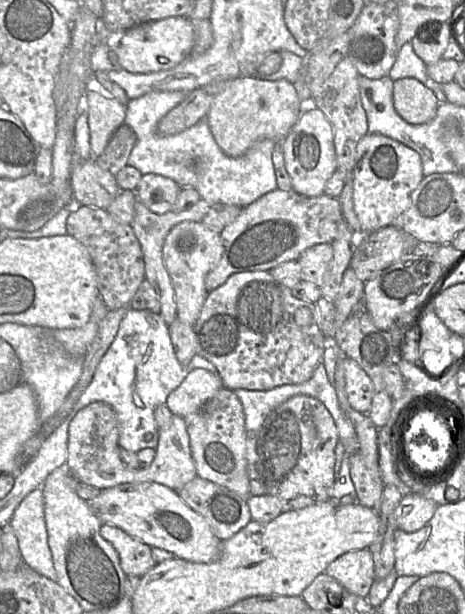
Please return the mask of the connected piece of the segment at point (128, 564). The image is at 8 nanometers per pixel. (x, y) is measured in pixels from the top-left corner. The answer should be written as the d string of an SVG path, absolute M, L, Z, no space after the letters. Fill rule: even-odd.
M105 523L101 525L100 534L117 551L121 568L127 576L142 577L157 564L151 547L122 529Z

